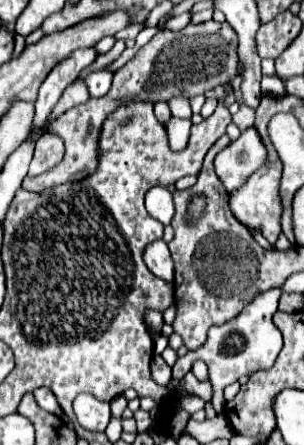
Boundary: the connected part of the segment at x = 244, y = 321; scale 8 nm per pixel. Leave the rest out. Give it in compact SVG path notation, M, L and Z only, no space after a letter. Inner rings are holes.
M273 288L267 290L265 294L259 294L245 310L239 314L237 320L225 322L221 326L213 326L207 332L207 340L203 346L197 350L189 350L183 358L179 358L173 366L173 378L183 378L185 370L191 370L193 362L203 360L209 366L209 382L213 387L211 404L217 414L226 411L226 400L224 398L224 388L237 382L243 374L253 374L257 370L271 368L279 356L283 347L283 338L281 332L273 326L273 314L277 312L277 302L279 302L281 290ZM238 333L240 336L235 336Z

